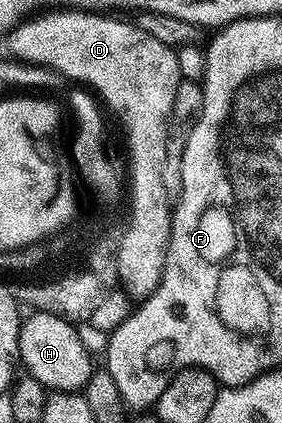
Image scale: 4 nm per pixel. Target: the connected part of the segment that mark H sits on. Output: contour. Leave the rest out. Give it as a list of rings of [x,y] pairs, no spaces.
[[[33,310],[31,314],[29,319],[27,316],[21,322],[18,337],[18,359],[23,370],[33,375],[49,392],[83,392],[86,381],[94,370],[94,364],[88,356],[88,347],[84,344],[83,337],[76,332],[77,324],[45,311]]]

